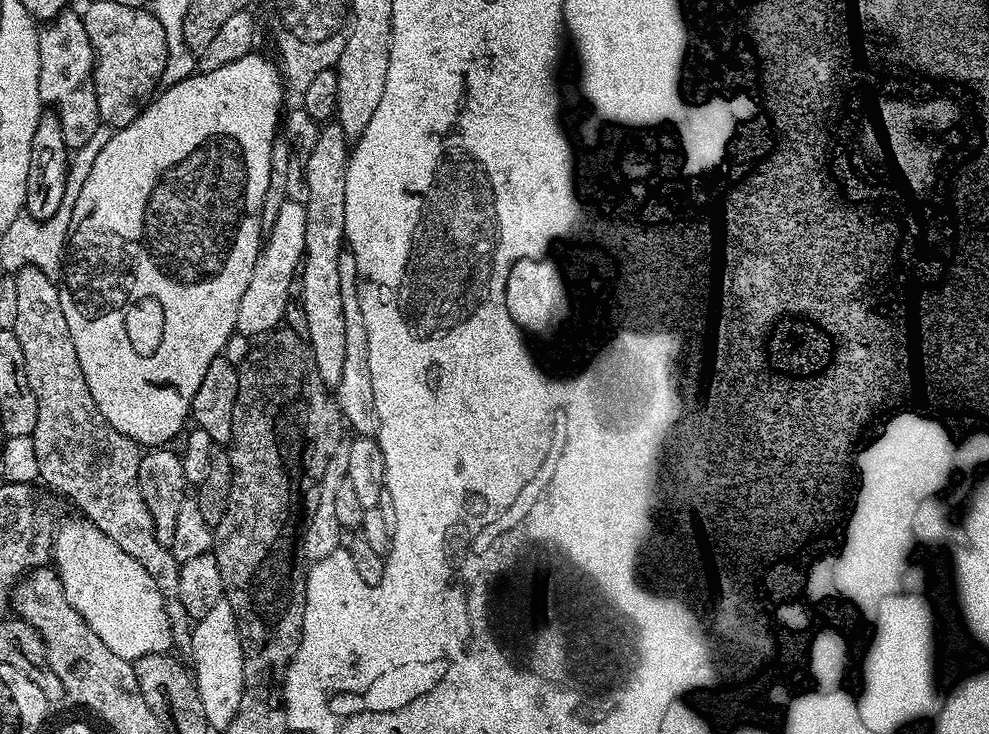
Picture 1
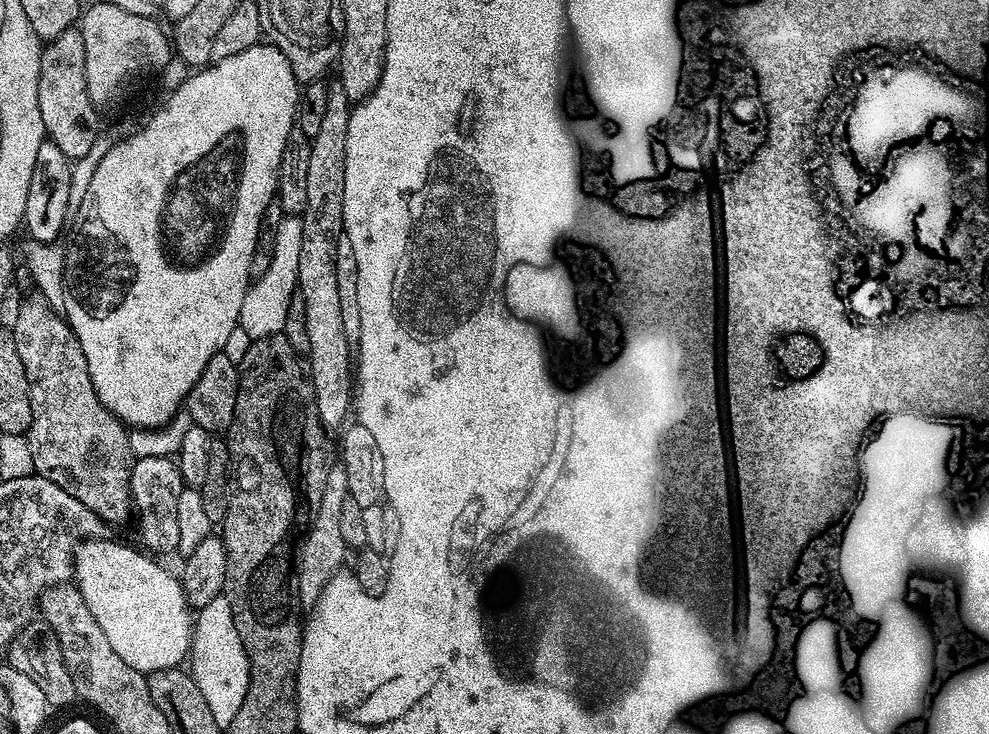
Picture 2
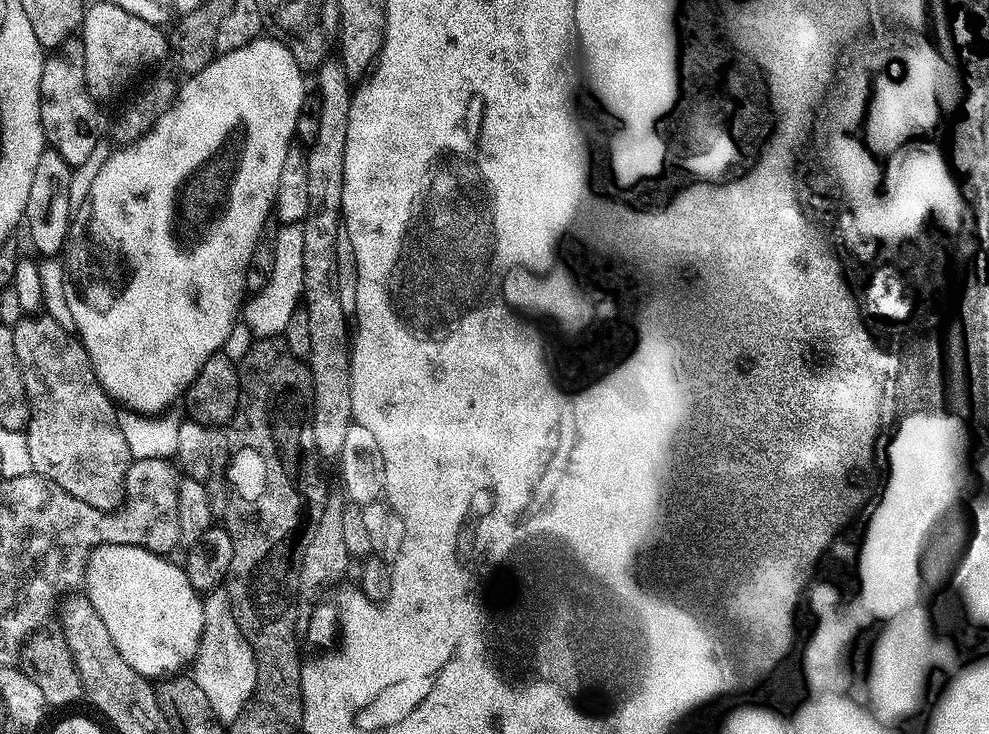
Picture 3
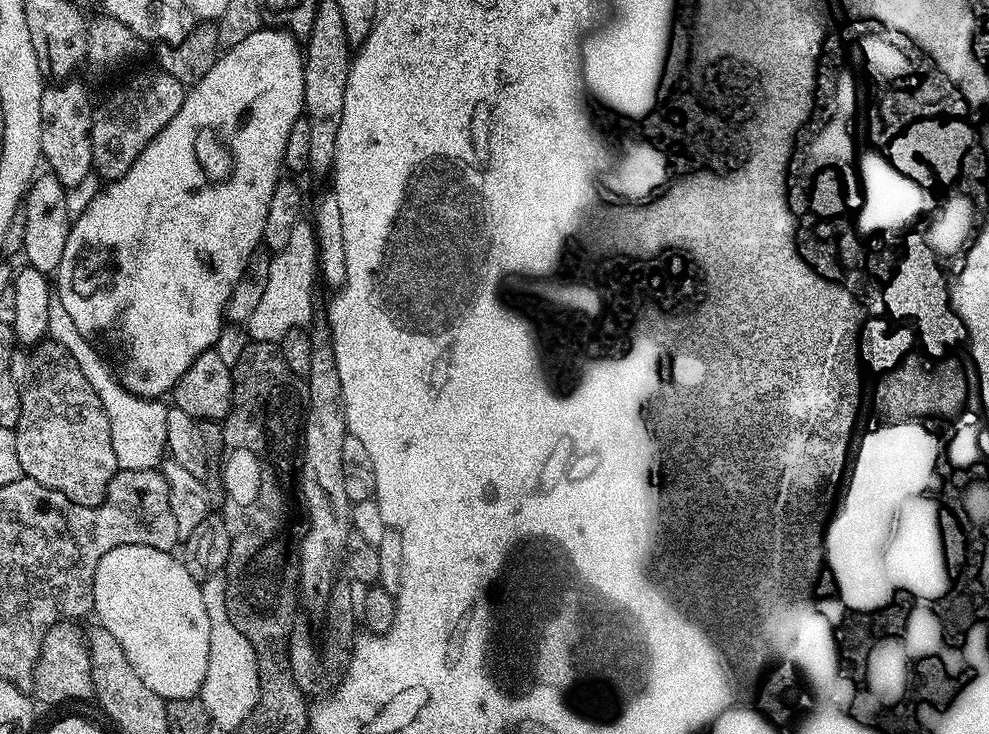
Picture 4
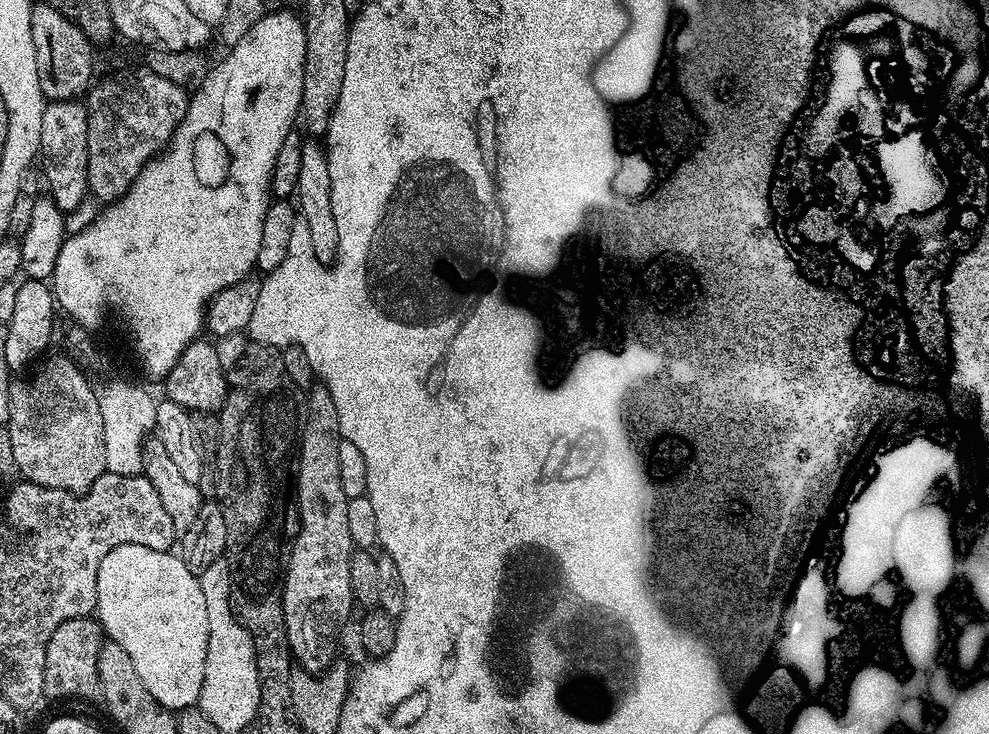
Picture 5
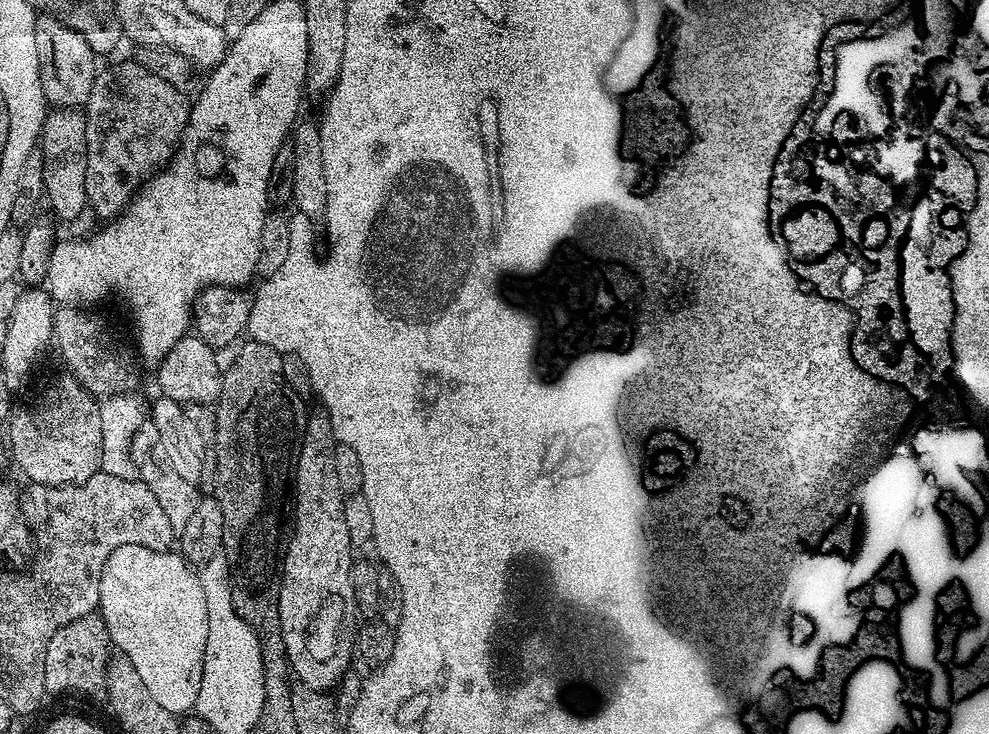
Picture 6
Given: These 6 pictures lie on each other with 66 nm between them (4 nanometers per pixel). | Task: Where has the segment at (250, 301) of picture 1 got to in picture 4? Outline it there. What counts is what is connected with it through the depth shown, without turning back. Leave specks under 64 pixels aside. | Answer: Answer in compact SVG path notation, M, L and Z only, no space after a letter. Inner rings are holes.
M301 220L293 227L289 241L281 252L271 257L268 281L254 314L250 314L246 332L253 341L283 341L291 328L300 328L312 316L312 291L318 279L318 255L315 227Z

